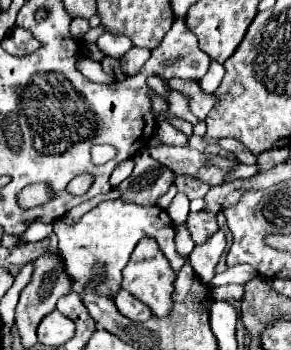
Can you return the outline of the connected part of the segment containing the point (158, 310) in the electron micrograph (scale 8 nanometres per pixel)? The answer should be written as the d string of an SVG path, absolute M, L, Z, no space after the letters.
M142 239L136 249L132 251L132 257L128 261L128 265L122 271L122 289L130 291L134 297L138 297L142 303L146 303L148 307L152 307L156 317L164 317L170 313L172 307L172 283L174 283L174 271L168 263L168 259L164 259L158 243L154 239Z

